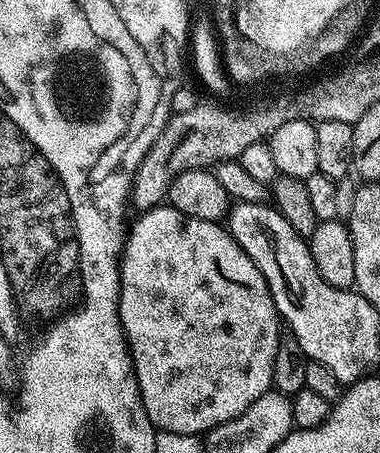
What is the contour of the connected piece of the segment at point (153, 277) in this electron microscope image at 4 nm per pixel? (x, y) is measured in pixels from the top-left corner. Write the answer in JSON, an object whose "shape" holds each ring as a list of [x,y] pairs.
{"shape":[[[161,204],[152,210],[143,211],[136,223],[131,223],[126,234],[124,252],[120,259],[120,322],[124,325],[124,335],[128,339],[128,348],[132,351],[132,366],[136,370],[138,388],[142,396],[142,404],[146,408],[146,416],[150,416],[157,431],[178,432],[203,436],[218,424],[226,424],[226,420],[234,420],[234,416],[242,416],[258,396],[273,389],[274,360],[278,352],[278,344],[282,333],[282,319],[276,312],[270,288],[258,272],[258,264],[246,256],[231,233],[221,223],[210,220],[194,220],[173,206]]]}

